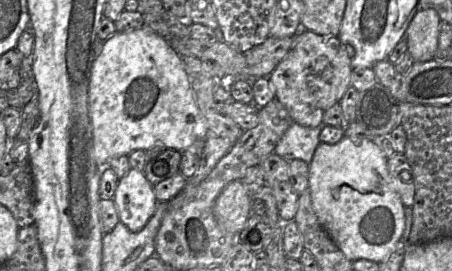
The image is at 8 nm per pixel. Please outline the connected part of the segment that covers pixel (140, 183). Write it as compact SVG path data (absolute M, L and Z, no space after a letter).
M131 168L119 179L114 197L120 223L133 233L141 231L154 215L158 201L144 173Z

